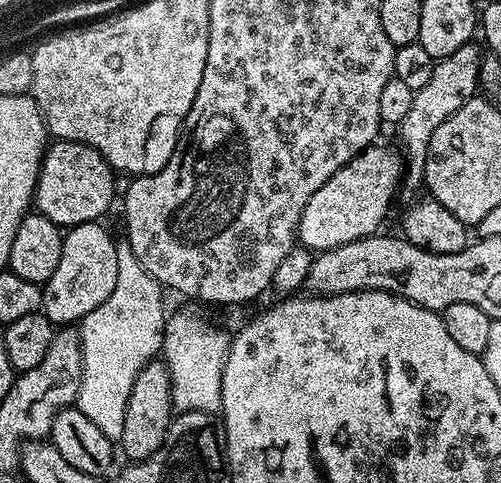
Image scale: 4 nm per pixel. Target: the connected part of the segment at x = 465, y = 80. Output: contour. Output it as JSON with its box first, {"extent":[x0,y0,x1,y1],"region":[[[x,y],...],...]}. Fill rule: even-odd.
{"extent":[397,40,485,187],"region":[[[472,40],[461,44],[461,48],[457,48],[457,52],[438,59],[433,68],[433,76],[429,80],[429,84],[425,84],[425,88],[415,91],[415,95],[413,96],[413,108],[409,108],[409,116],[405,116],[405,120],[399,123],[397,127],[400,142],[398,142],[398,145],[401,147],[401,153],[405,159],[406,185],[416,185],[418,187],[420,183],[422,183],[425,156],[429,150],[429,140],[433,136],[433,132],[437,132],[437,128],[441,128],[441,124],[445,124],[445,120],[449,120],[449,116],[453,116],[453,112],[457,112],[457,108],[461,108],[461,104],[465,104],[471,98],[476,97],[477,91],[480,89],[479,73],[481,72],[481,64],[485,57],[481,46],[481,51],[479,51],[477,43],[478,41]]]}

